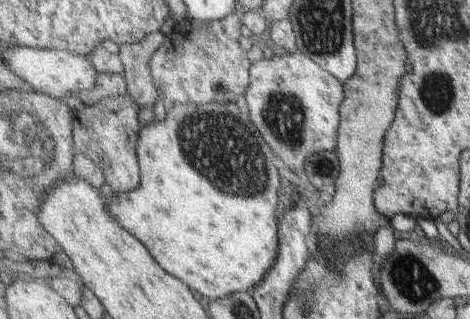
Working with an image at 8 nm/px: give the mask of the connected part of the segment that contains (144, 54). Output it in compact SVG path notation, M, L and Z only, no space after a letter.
M151 35L145 43L125 44L119 47L128 93L137 100L140 108L144 105L154 105L157 101L158 85L152 75L149 62L160 47L155 35Z

